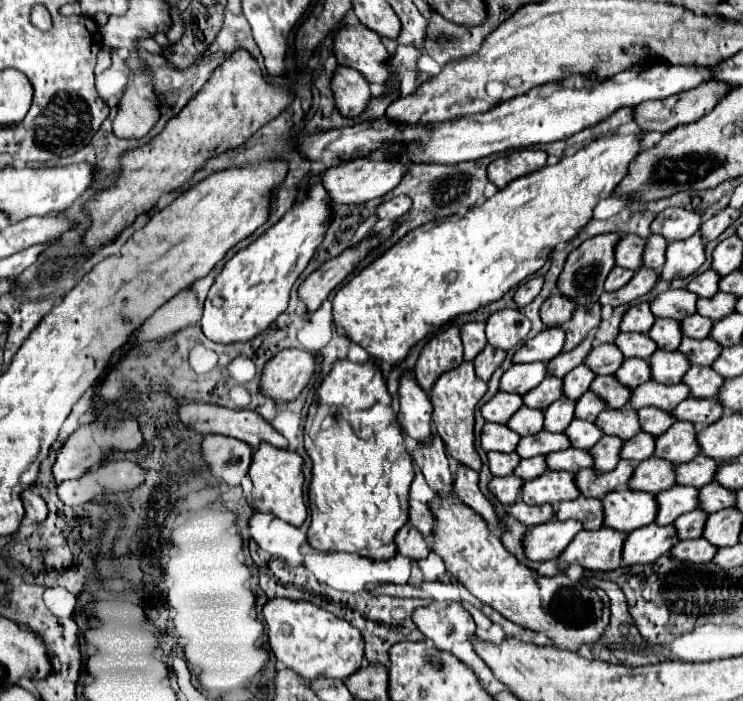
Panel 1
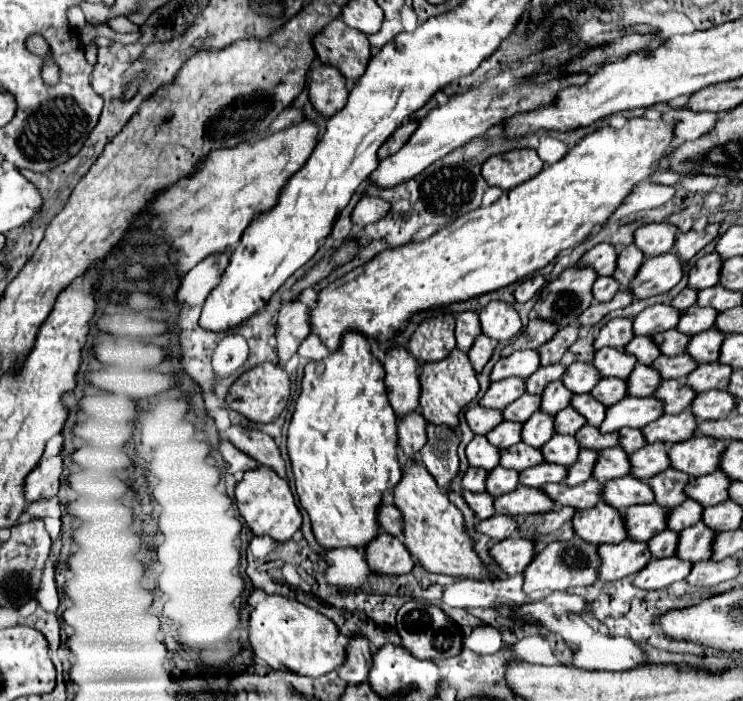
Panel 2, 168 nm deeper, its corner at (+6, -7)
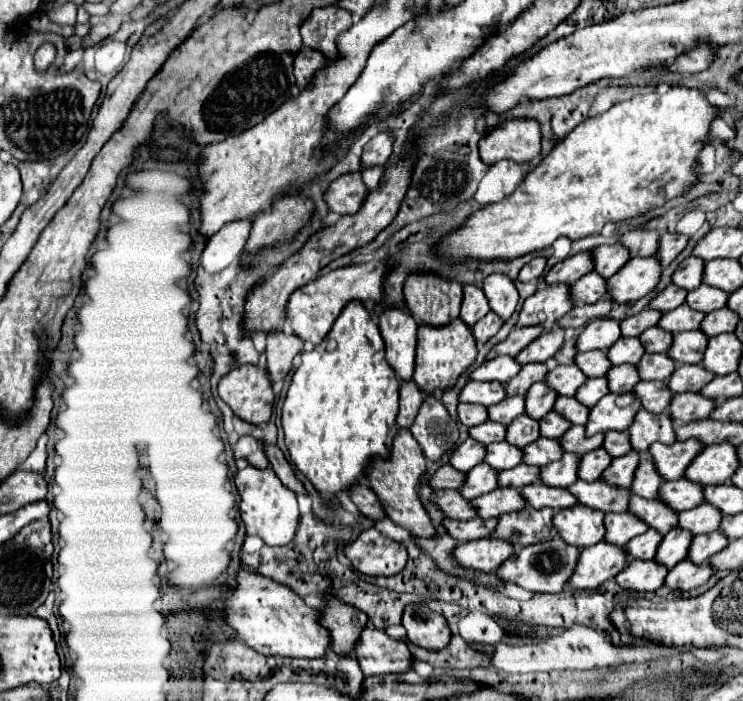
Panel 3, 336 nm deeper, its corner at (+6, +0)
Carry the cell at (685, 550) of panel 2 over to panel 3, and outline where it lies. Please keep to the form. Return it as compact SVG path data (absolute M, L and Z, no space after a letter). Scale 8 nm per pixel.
M672 529L670 533L664 535L654 559L672 569L676 563L688 557L690 543L692 543L692 533L684 533L684 529Z

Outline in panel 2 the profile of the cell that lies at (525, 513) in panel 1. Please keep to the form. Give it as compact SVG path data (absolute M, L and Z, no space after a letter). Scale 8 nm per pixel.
M492 516L488 520L482 520L476 524L476 530L480 534L486 534L490 536L490 542L496 544L504 538L510 538L516 530L516 518L510 518L510 516Z

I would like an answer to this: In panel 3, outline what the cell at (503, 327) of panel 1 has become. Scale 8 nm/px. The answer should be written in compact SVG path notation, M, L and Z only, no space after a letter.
M490 275L484 279L484 293L488 297L488 305L500 319L510 319L518 305L518 291L514 283L506 275Z

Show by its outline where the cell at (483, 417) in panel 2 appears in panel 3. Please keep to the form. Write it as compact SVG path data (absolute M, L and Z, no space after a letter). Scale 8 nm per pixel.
M460 403L458 405L458 419L466 427L476 427L480 423L488 421L488 409L482 405L470 405L470 403Z

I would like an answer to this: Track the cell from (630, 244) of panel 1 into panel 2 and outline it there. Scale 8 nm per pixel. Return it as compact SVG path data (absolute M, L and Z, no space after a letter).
M598 244L590 248L576 264L578 268L590 266L598 276L612 276L616 268L616 248L612 244Z

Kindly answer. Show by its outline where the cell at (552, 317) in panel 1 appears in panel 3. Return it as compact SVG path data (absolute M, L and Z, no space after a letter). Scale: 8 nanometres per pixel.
M532 325L532 327L514 327L508 335L506 341L498 343L494 347L496 355L510 355L510 357L516 357L516 353L520 353L528 343L532 343L536 337L540 337L544 331L538 327L538 325Z

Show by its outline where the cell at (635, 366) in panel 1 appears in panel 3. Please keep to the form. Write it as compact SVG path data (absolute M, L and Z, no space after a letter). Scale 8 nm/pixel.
M596 377L596 379L586 379L586 383L578 389L578 393L574 397L584 405L594 407L608 393L610 393L610 389L608 389L606 377Z

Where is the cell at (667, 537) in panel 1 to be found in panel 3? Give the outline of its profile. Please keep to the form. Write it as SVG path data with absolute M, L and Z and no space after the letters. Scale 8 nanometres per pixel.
M600 541L582 549L570 585L576 589L596 589L604 581L616 577L628 563L628 553L624 547Z

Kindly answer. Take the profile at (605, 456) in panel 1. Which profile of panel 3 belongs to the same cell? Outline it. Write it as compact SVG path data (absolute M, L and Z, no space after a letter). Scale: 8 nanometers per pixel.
M564 453L564 457L552 465L542 469L542 483L550 487L568 487L576 483L576 469L580 465L580 457L576 453Z

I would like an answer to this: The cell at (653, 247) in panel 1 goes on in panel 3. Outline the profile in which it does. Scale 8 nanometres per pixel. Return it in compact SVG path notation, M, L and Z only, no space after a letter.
M614 243L614 245L600 245L594 249L594 263L596 263L596 271L602 275L602 277L612 277L620 267L624 267L628 263L630 255L626 253L624 245Z

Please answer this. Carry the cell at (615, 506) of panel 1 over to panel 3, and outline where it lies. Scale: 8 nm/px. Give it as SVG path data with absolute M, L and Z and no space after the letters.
M584 505L560 509L554 515L554 525L566 543L580 549L602 541L606 533L604 513L596 513L596 509L584 509Z

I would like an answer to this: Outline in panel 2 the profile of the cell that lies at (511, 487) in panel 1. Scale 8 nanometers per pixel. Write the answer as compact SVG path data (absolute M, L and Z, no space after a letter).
M464 490L464 492L462 492L462 498L464 498L464 502L472 508L476 520L486 520L486 518L490 518L490 516L494 514L494 508L492 508L494 498L488 496L486 492L476 494L476 492L468 492L468 490Z

